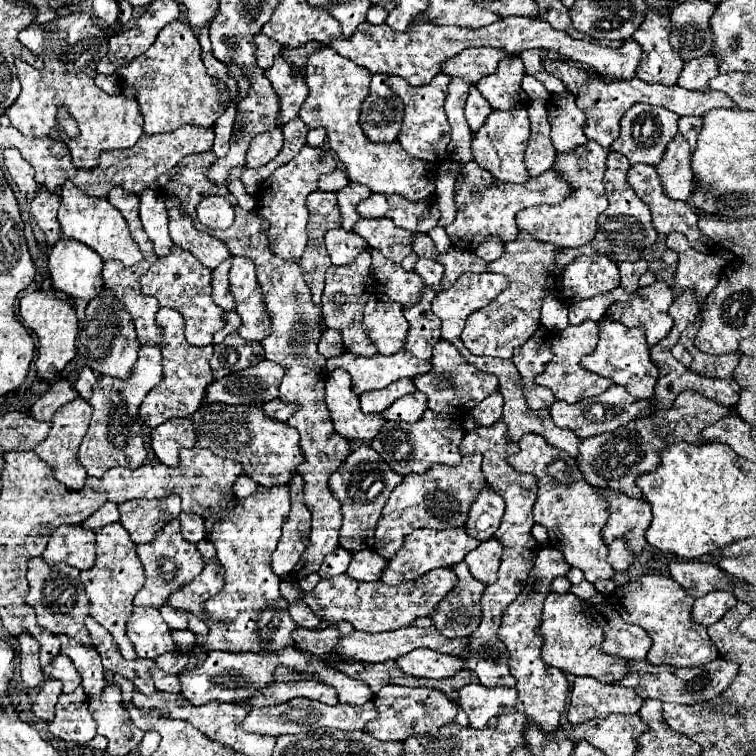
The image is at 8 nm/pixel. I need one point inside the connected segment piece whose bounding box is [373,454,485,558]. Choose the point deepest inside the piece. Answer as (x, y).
(440, 498)

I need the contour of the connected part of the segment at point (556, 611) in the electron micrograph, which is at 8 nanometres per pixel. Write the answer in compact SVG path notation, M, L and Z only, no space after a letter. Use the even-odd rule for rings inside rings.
M547 594L543 602L541 624L535 632L543 638L541 656L547 666L555 666L575 676L591 676L605 684L621 680L627 674L623 658L609 656L599 650L603 642L603 630L597 626L591 612L585 608L585 604L581 604L581 600L575 594Z

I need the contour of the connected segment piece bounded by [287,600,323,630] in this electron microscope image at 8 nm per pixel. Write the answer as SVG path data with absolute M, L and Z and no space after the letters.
M297 600L297 602L289 602L289 614L291 618L301 626L301 628L307 628L307 630L315 630L323 620L317 620L317 616L313 616L313 610L303 602L303 600Z

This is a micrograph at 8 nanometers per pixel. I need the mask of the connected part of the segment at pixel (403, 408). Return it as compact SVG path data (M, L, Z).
M413 392L409 396L399 398L395 404L391 404L381 416L385 420L397 420L397 422L417 422L423 412L427 410L427 398L421 392Z

